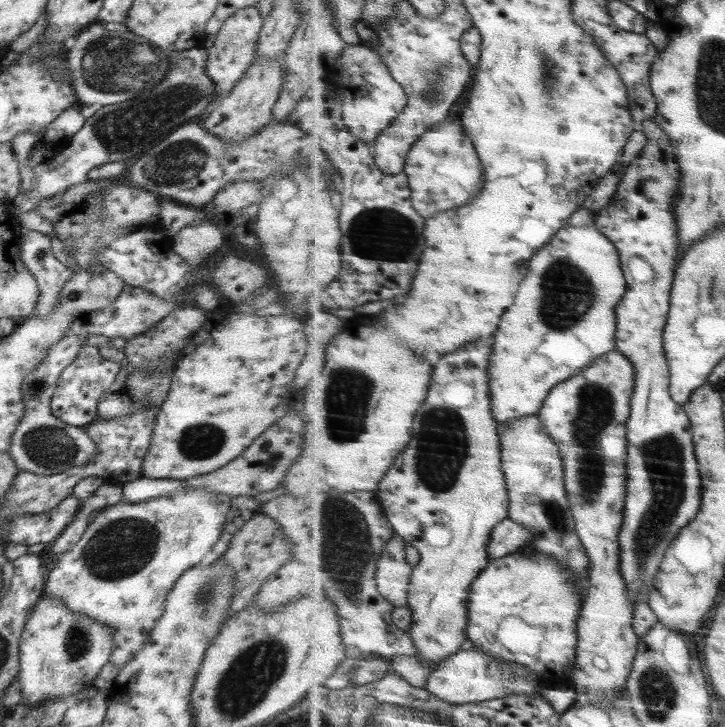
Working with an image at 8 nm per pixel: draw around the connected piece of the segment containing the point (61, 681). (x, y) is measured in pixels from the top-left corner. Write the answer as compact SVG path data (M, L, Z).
M40 598L20 635L20 670L16 683L25 702L35 706L51 698L76 695L92 685L92 680L111 658L114 633L111 626L73 612L61 598Z

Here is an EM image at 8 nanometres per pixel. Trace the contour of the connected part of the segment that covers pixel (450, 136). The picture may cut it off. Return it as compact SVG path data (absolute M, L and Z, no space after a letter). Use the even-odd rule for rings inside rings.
M438 123L431 131L423 134L408 155L405 177L411 181L412 199L418 213L426 218L432 218L454 208L462 208L469 202L476 200L486 186L487 176L482 166L481 156L477 151L475 141L467 135L463 124Z

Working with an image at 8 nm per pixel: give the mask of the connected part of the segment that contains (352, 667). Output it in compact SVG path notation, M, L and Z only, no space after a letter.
M388 657L368 658L368 660L346 659L338 670L327 680L327 687L332 689L350 688L360 684L375 683L392 672Z

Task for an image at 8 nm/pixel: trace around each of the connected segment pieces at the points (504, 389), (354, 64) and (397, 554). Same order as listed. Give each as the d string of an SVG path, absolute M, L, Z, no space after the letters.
M568 225L535 253L514 306L495 334L489 373L500 427L539 413L557 384L617 350L617 312L628 291L620 249L595 226Z
M368 43L348 46L343 55L332 64L339 65L344 70L346 81L348 81L348 86L343 87L345 123L360 140L374 145L374 142L379 139L383 131L390 128L392 123L403 114L404 109L408 106L410 99L407 89L404 88L403 84L400 84L400 81L396 81L396 78L390 72L390 68L387 64L384 64L384 59L380 56L380 53L370 47Z
M395 532L379 562L379 591L397 607L408 607L415 567L408 564L408 542Z

